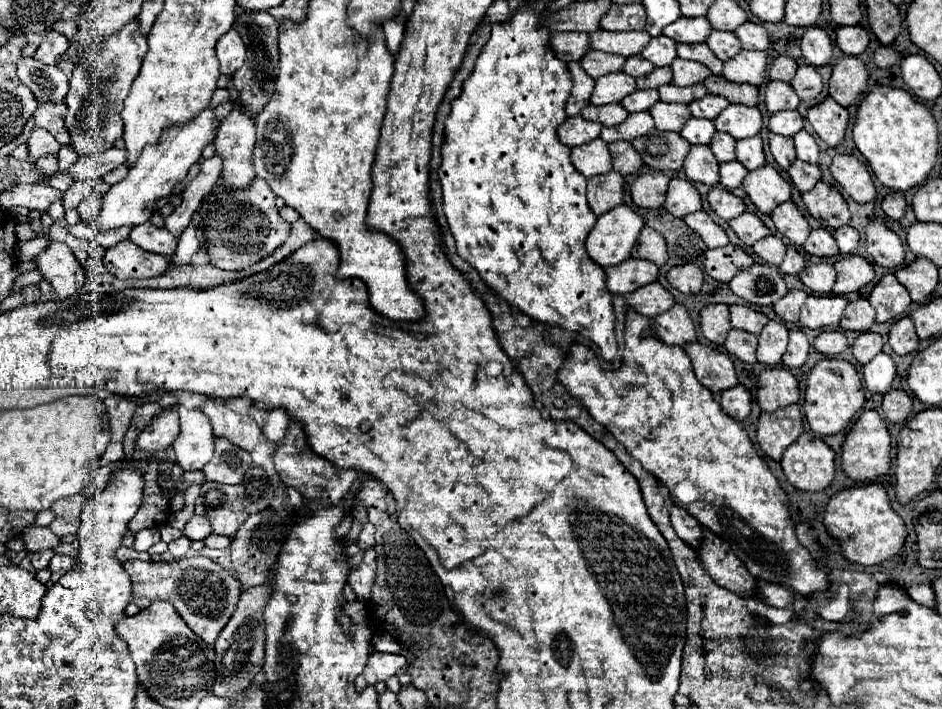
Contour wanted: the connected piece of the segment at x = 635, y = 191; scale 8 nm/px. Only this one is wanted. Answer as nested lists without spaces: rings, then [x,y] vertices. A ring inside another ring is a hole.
[[[649,171],[635,177],[635,181],[631,183],[633,203],[647,209],[661,207],[665,201],[667,185],[669,185],[669,177],[659,171]]]

